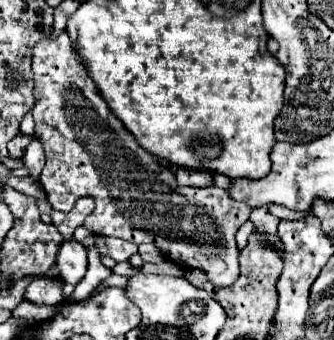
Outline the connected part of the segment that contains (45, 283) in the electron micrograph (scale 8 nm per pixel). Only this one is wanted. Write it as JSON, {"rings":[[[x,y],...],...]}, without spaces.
{"rings":[[[33,279],[25,289],[25,301],[35,305],[59,305],[65,301],[61,279]]]}

